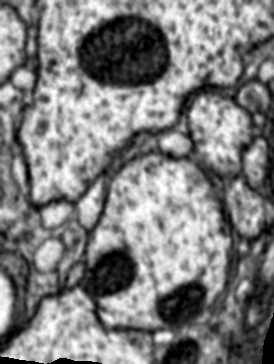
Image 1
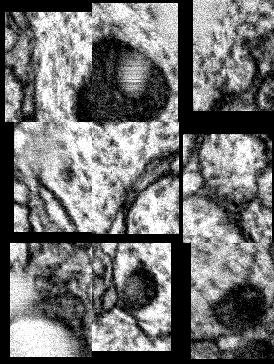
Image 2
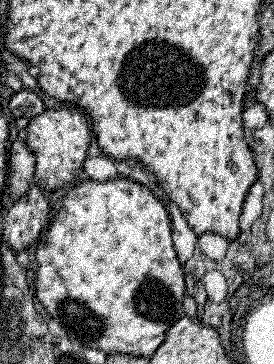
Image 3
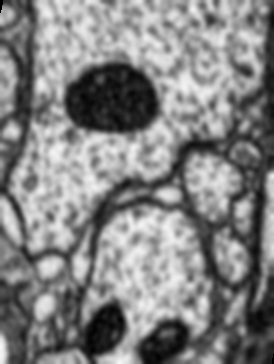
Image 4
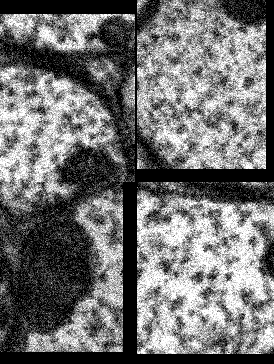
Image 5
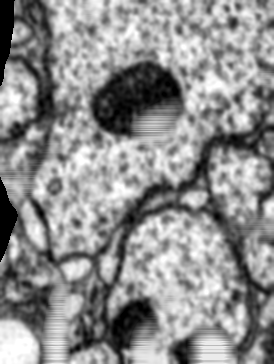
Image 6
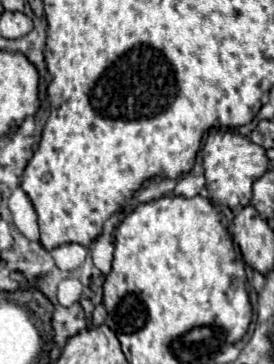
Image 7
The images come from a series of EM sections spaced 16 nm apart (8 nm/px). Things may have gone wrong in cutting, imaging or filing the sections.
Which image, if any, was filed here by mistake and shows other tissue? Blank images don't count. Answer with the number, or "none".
5

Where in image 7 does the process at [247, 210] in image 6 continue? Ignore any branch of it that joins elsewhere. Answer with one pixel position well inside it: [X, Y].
[232, 164]

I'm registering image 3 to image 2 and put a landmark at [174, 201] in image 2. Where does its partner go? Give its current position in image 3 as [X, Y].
[111, 205]

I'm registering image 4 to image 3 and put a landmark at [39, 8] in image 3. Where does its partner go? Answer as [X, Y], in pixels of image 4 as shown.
[238, 36]

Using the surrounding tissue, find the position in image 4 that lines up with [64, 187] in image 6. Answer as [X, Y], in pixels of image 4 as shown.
[39, 184]

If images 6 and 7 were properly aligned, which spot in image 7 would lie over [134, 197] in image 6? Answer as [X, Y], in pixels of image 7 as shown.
[128, 188]

